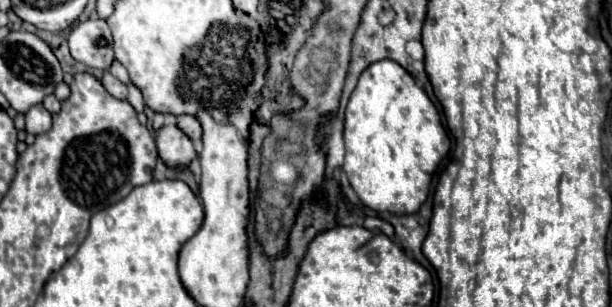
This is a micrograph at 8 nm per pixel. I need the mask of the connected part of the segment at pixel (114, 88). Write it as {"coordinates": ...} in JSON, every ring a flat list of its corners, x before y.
{"coordinates":[[106,73,106,75,102,77,102,83,104,83,106,91,108,91,110,95,114,95,116,99,126,99,126,97,128,97,128,87,126,87,120,79,116,79,114,75]]}

